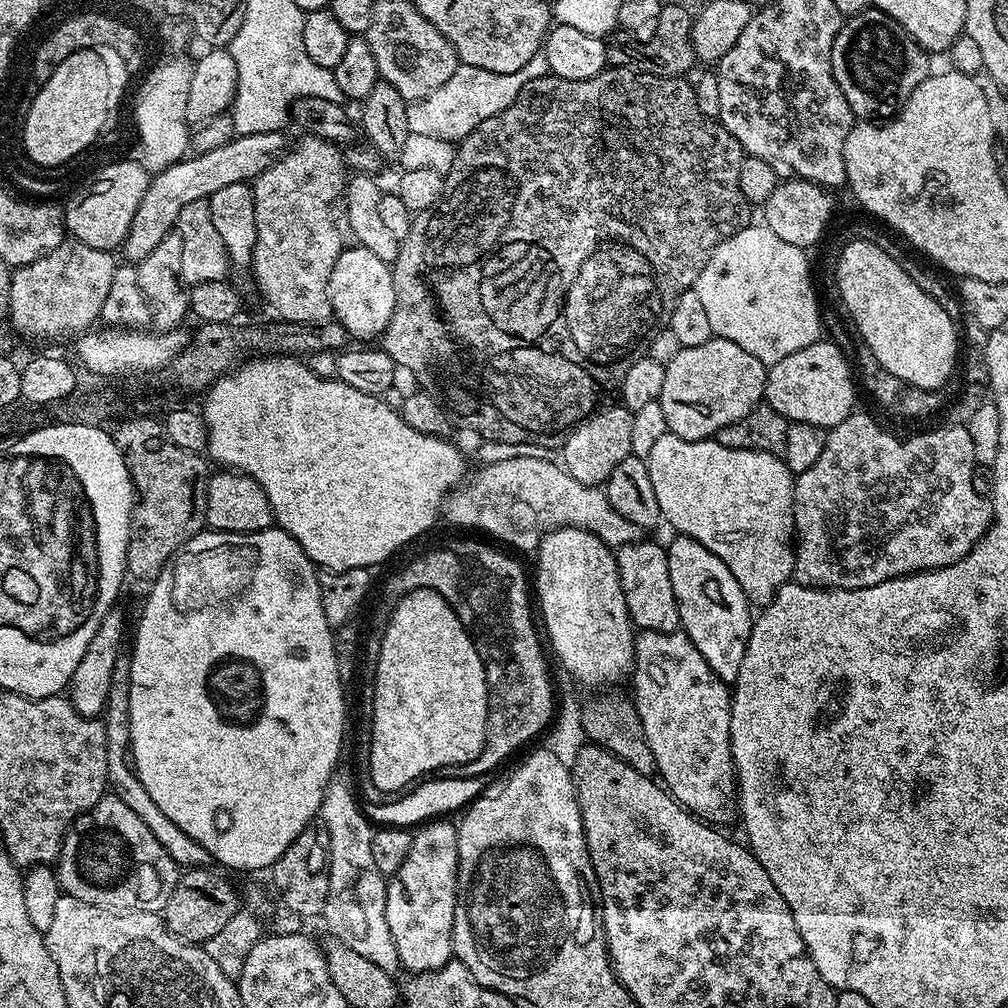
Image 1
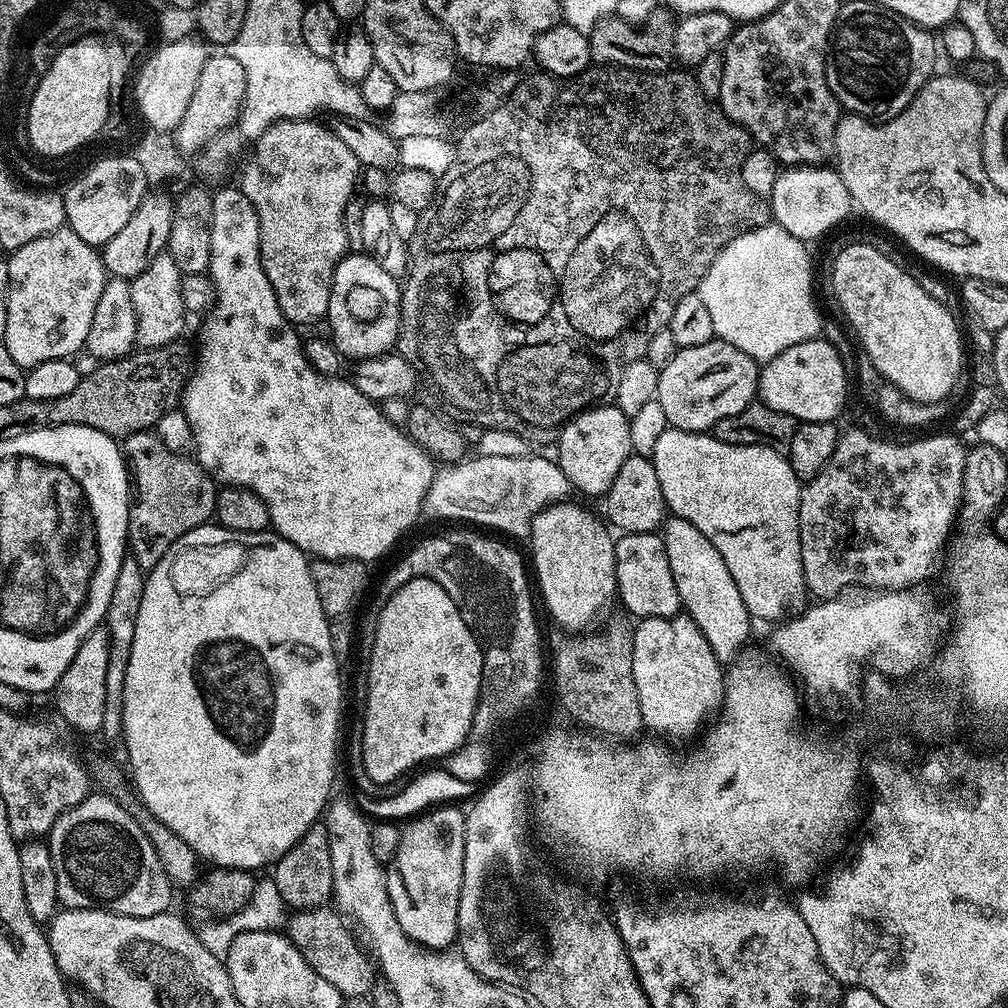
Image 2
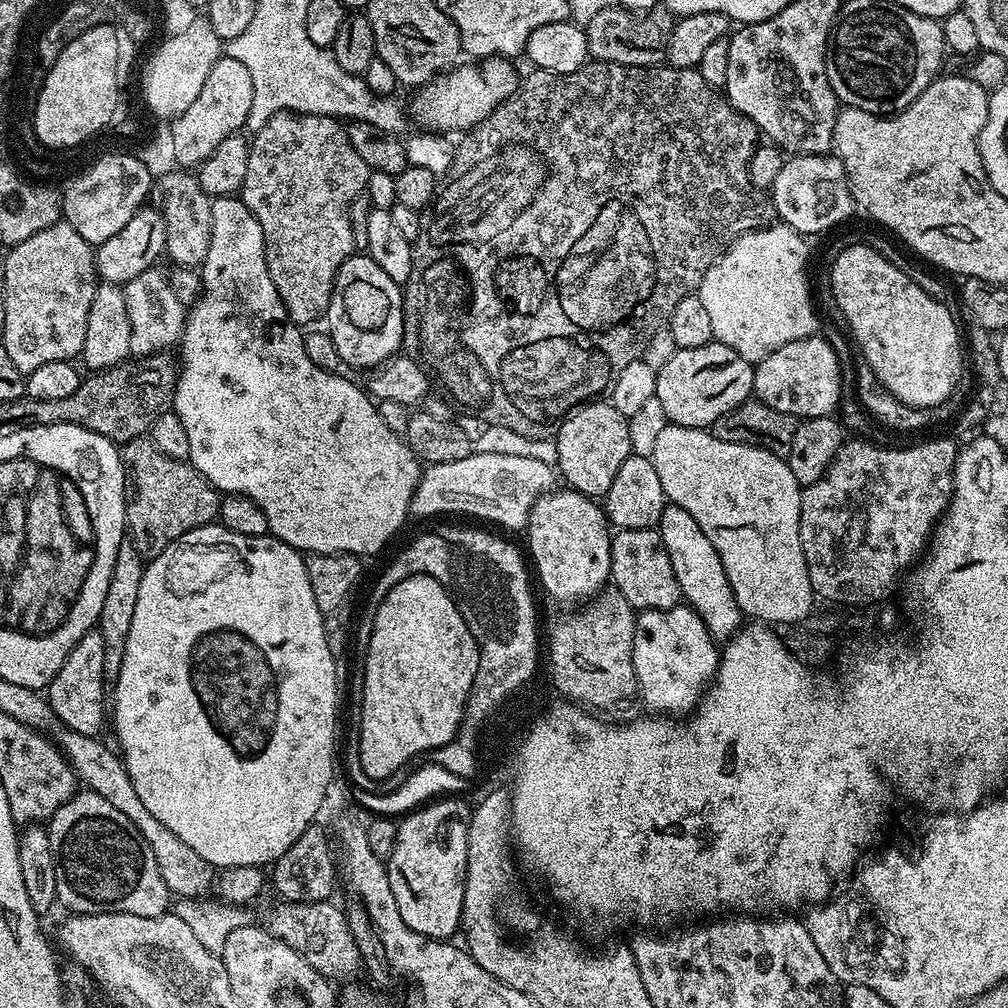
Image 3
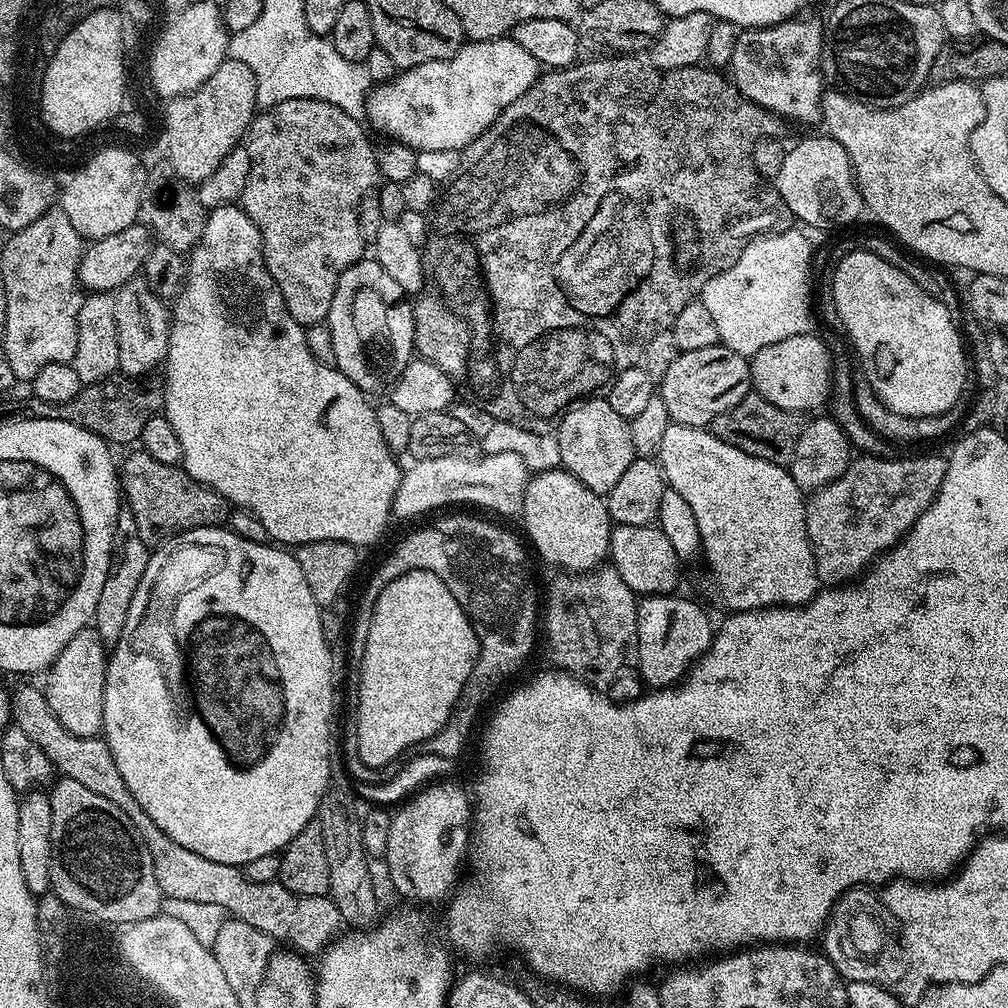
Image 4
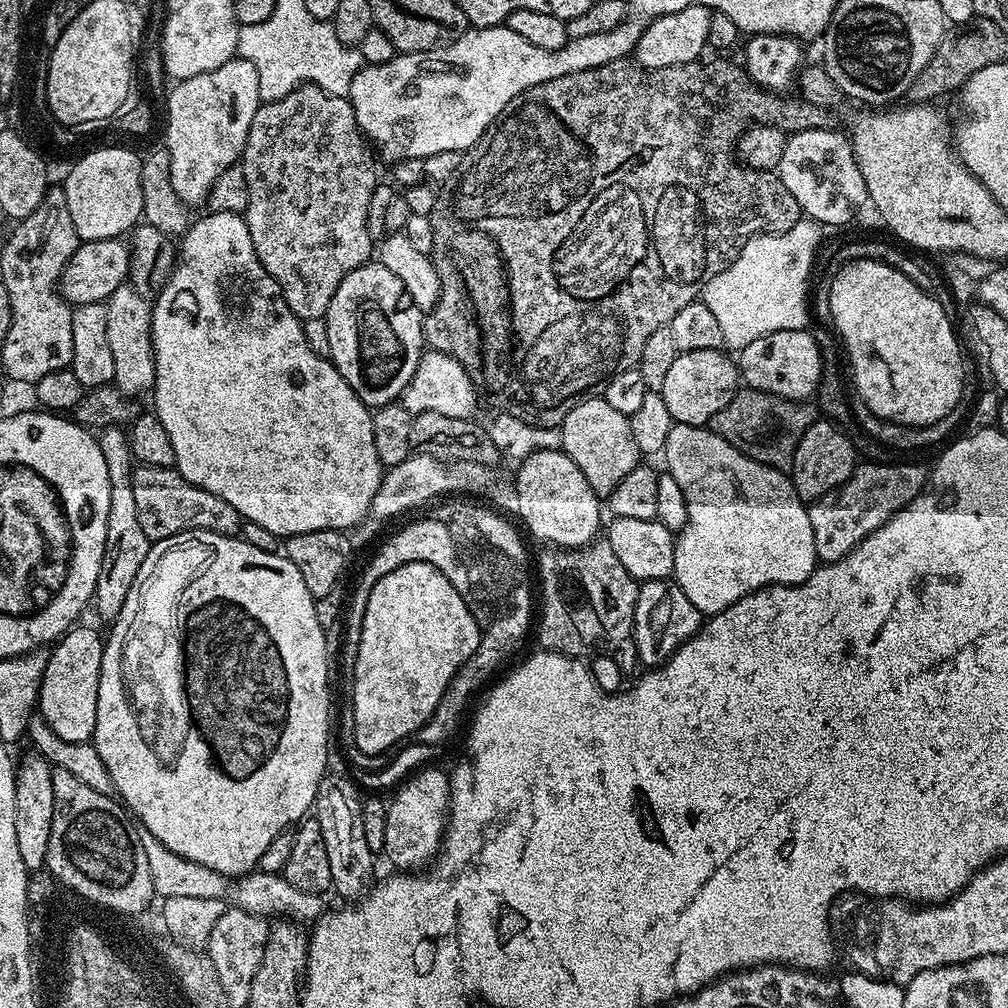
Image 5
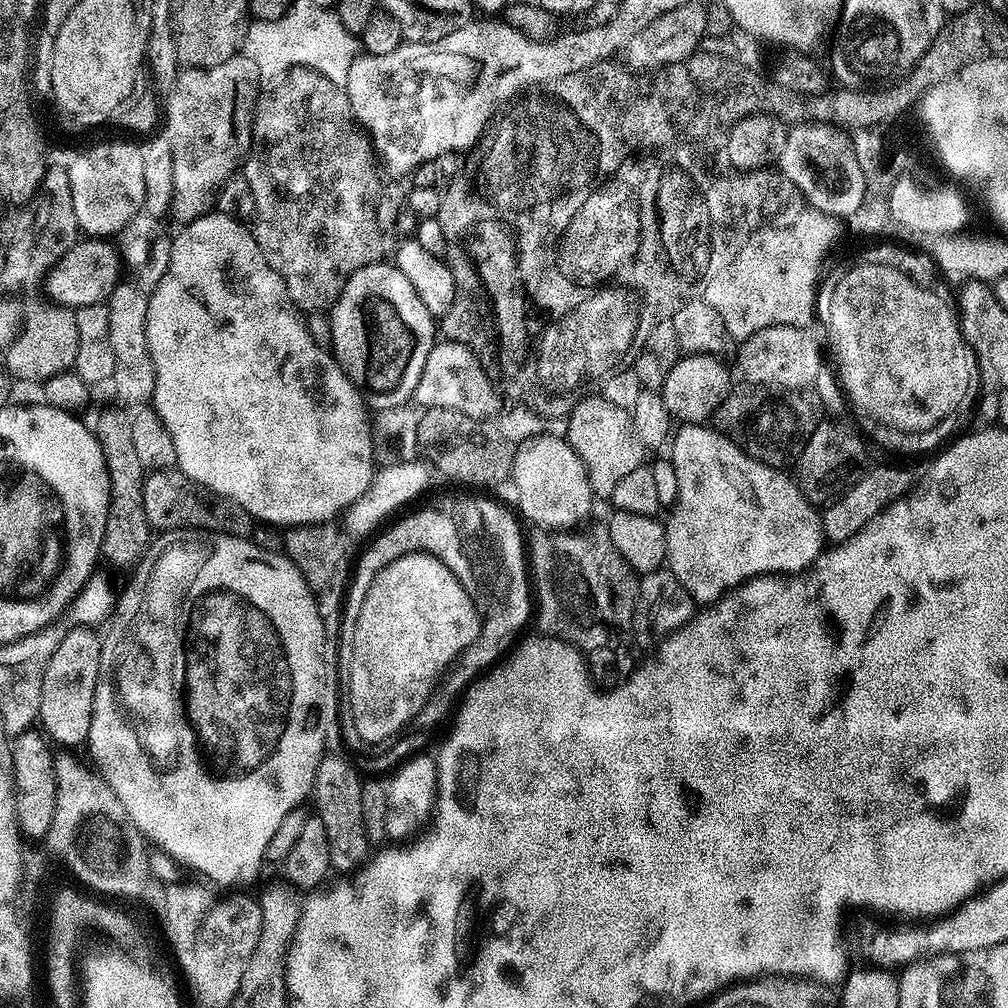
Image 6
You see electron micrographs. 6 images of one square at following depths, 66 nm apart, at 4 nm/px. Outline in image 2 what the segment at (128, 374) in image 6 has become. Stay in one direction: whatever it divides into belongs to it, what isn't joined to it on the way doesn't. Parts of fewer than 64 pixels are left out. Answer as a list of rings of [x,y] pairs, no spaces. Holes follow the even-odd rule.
[[[165,250],[156,255],[154,262],[142,270],[131,281],[134,308],[138,318],[136,343],[141,349],[161,348],[167,344],[177,343],[184,332],[184,303],[182,302],[182,273],[174,262],[171,252]]]

